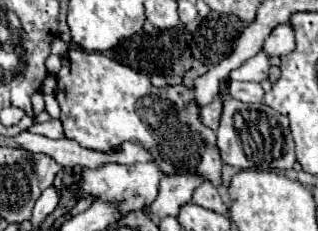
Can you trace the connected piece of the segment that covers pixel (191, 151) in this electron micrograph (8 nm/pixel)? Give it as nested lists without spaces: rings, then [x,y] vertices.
[[[71,49],[63,57],[63,67],[57,73],[57,79],[57,101],[61,107],[59,119],[67,139],[77,139],[81,147],[103,153],[111,153],[121,143],[133,141],[155,155],[153,159],[161,173],[191,173],[221,187],[223,161],[215,131],[201,123],[193,89],[183,83],[155,87],[147,75],[101,53],[87,53],[81,49]]]

